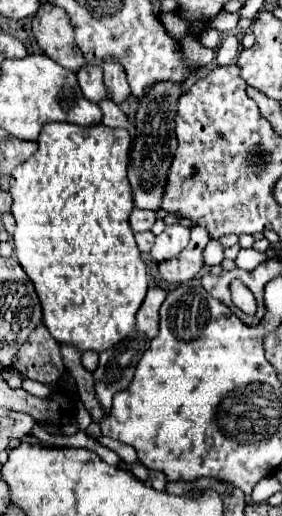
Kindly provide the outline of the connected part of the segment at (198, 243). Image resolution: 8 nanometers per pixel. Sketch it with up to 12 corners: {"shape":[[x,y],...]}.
{"shape":[[192,230],[190,244],[176,258],[158,264],[166,282],[192,280],[204,268],[208,232]]}

